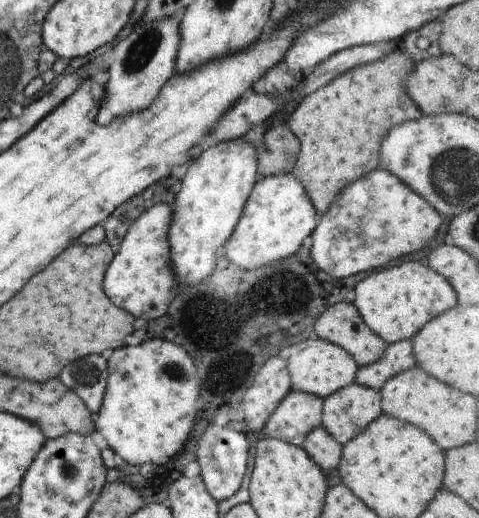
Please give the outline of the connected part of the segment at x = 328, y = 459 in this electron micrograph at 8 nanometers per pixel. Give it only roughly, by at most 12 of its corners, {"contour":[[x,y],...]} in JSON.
{"contour":[[324,427],[301,447],[325,473],[340,465],[342,446]]}

